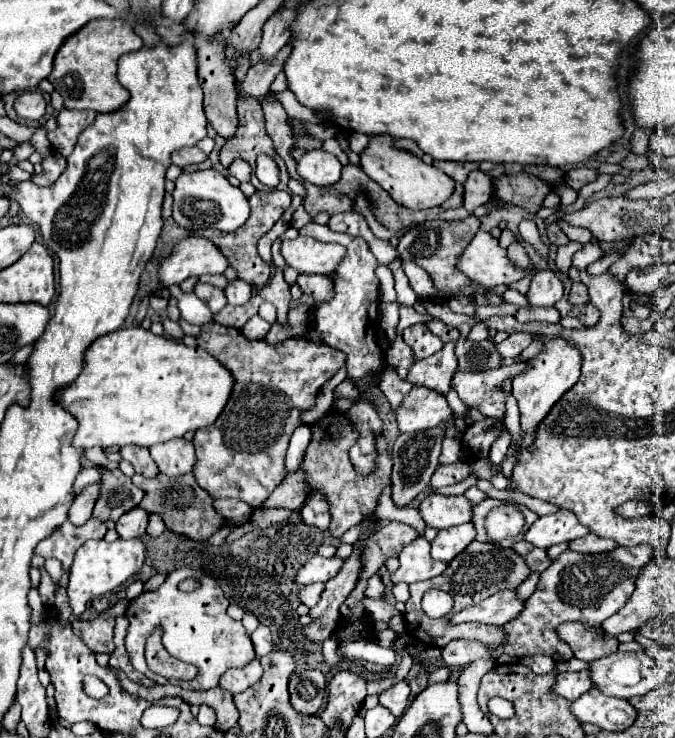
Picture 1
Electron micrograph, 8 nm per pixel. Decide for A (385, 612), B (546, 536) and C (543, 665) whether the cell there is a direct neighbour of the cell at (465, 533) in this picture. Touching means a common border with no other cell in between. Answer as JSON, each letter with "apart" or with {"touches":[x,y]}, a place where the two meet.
{"A":"apart","B":"apart","C":"apart"}

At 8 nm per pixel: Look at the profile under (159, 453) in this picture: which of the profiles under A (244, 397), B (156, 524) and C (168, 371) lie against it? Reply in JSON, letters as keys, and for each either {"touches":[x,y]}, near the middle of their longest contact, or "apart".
{"A":{"touches":[195,456]},"B":"apart","C":{"touches":[165,441]}}

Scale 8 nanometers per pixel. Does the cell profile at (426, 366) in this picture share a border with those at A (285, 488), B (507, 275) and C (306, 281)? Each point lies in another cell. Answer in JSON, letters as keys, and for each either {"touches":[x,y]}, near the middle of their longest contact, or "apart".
{"A":"apart","B":"apart","C":"apart"}

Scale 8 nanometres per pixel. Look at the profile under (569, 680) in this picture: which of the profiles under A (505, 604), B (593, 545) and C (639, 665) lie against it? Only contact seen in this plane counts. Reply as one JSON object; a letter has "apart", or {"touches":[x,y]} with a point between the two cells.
{"A":"apart","B":"apart","C":{"touches":[589,677]}}

